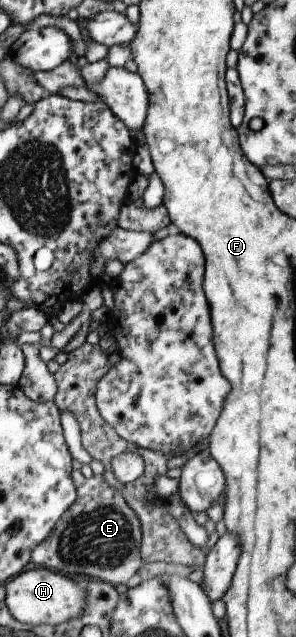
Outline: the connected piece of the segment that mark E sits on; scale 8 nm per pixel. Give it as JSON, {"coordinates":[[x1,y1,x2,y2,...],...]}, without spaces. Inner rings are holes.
{"coordinates":[[75,470,71,476,76,489,75,501,63,512,49,535,31,552,30,562,63,575,85,574,108,583,113,588,126,584,144,562,140,556,140,525,136,515,129,509,121,494,105,482,102,475,84,478,80,470]]}

